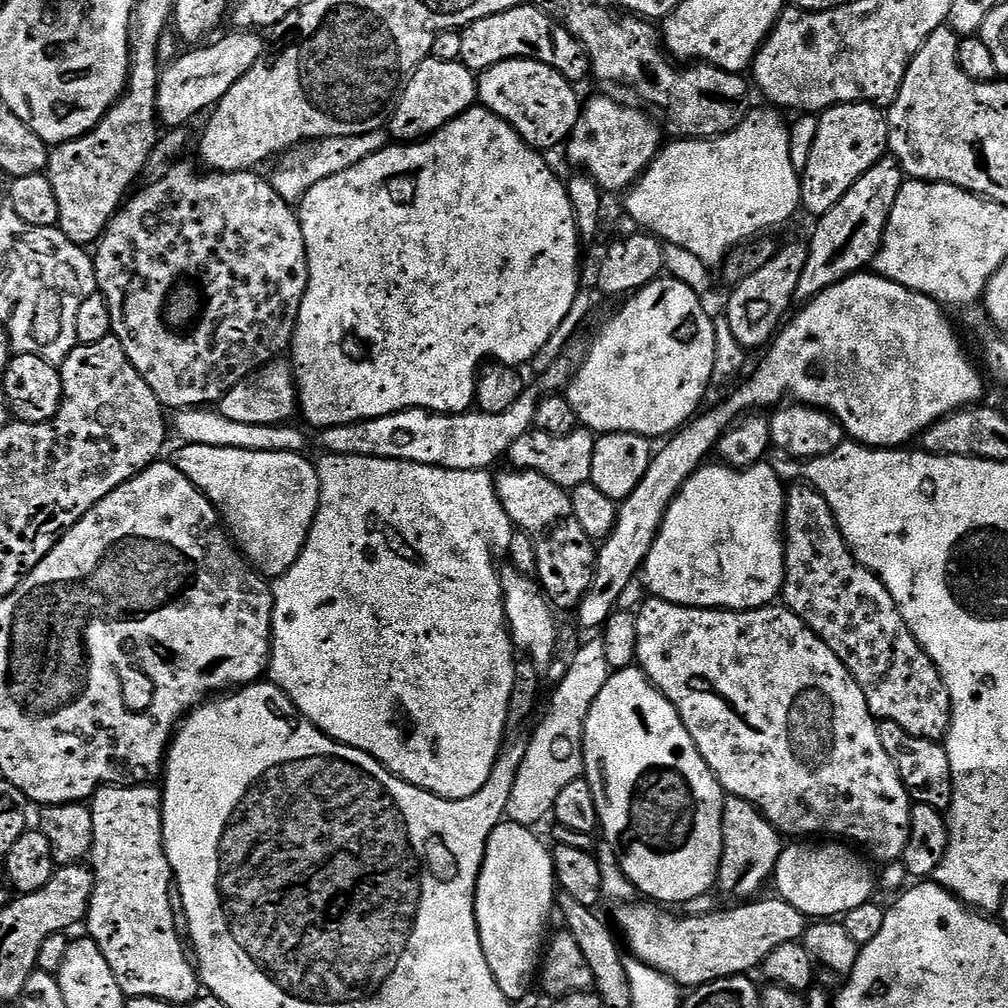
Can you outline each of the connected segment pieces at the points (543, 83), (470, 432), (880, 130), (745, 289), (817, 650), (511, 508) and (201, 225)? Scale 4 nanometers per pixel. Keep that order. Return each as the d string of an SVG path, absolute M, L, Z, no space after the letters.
M507 60L490 66L478 76L478 100L483 107L502 118L531 148L545 150L556 148L571 136L580 117L582 100L576 97L573 81L566 79L558 70L537 60Z
M562 358L550 366L550 370L539 373L541 392L532 386L525 387L522 398L505 410L503 414L486 414L479 410L467 412L428 412L425 408L407 408L382 418L359 420L325 428L319 433L320 444L325 453L334 456L369 456L383 460L405 460L459 472L483 472L491 464L503 461L510 446L522 438L522 434L533 431L538 406L544 394L556 394L567 389L574 375L574 364Z
M839 104L819 113L818 134L800 177L800 203L812 218L825 216L834 205L888 152L888 121L875 104Z
M807 243L777 247L761 268L731 289L732 297L728 300L726 315L734 338L745 350L763 349L779 333L789 315L788 307L796 300L798 278L802 278L802 266L806 266L807 257Z
M645 599L636 612L638 622L636 664L651 680L652 685L678 710L686 730L690 730L690 738L694 738L694 746L698 746L706 766L710 766L720 787L728 796L737 796L750 802L776 827L776 831L785 837L816 838L819 837L816 836L819 832L829 832L832 835L829 837L843 838L857 845L865 844L880 860L899 861L906 850L913 803L908 798L906 786L902 786L898 778L898 770L894 770L894 762L890 762L890 754L882 750L882 738L878 738L876 729L878 721L872 715L870 706L866 706L866 694L862 694L862 686L858 686L850 670L846 670L844 663L836 657L834 650L830 650L830 646L826 646L826 642L819 640L814 630L807 628L804 621L789 612L787 607L776 607L751 610L687 608L665 600Z
M507 471L502 473L501 476L495 477L496 493L513 525L519 531L528 535L534 542L534 550L538 554L536 576L540 587L544 590L544 595L548 597L553 609L579 609L580 600L590 590L592 579L596 573L598 548L586 534L586 530L582 530L578 518L574 518L571 495L565 489L559 488L554 482L550 482L550 478L546 478L537 472Z
M184 163L173 164L160 178L148 182L136 197L133 195L113 216L94 248L96 287L99 295L106 298L106 306L110 306L112 335L118 338L118 342L122 342L122 350L126 350L126 358L130 358L134 370L142 374L146 386L154 390L154 394L168 410L215 405L238 382L247 380L252 373L258 372L263 364L283 357L292 343L298 310L302 306L302 298L308 285L308 259L297 209L281 198L265 177L263 180L256 176L260 174L252 170L213 172Z

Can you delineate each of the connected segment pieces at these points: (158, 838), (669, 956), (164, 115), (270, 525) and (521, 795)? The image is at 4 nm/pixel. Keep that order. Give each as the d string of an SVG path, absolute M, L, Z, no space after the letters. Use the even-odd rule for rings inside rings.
M105 786L92 797L90 807L94 818L94 842L90 867L94 886L88 903L87 935L100 947L102 954L106 954L106 962L110 962L110 970L114 970L114 978L118 978L118 986L125 997L145 996L168 1000L173 1006L191 1005L201 995L202 985L197 965L190 959L189 949L175 929L177 909L170 898L170 884L174 877L164 849L161 799L161 789L156 786Z
M761 898L753 899L751 902L740 902L737 908L728 908L725 912L719 912L719 910L713 910L703 916L686 916L683 914L677 914L675 916L675 911L669 910L667 907L661 906L655 902L640 902L644 904L638 904L639 902L631 903L621 903L619 907L616 908L616 924L615 927L618 929L620 927L619 935L622 937L624 935L623 943L626 945L628 943L628 948L635 959L640 960L643 964L649 964L652 968L656 968L659 972L665 972L666 975L671 977L672 980L676 981L677 984L683 986L685 989L691 990L693 988L698 988L702 984L709 984L715 980L721 980L724 976L743 976L745 974L751 973L753 970L751 968L759 969L764 963L764 959L773 952L778 946L786 946L787 944L795 944L804 935L804 929L806 927L806 918L798 910L794 910L794 906L790 906L790 902L781 900L779 898L773 898L773 900L760 900Z
M236 30L234 34L230 34L218 42L212 44L206 44L198 46L188 50L179 55L178 58L169 63L161 73L159 90L158 90L158 102L156 103L157 117L161 120L161 123L165 127L183 127L187 125L188 120L194 117L196 114L212 107L215 107L230 90L236 82L240 81L242 77L253 68L254 64L258 60L263 59L264 53L264 42L261 38L263 36L254 30Z
M181 443L179 447L180 449L173 456L170 456L170 462L216 507L229 537L240 549L244 559L265 578L278 578L282 574L286 574L286 570L290 570L290 566L294 566L294 562L298 562L298 558L306 546L306 538L310 534L316 511L320 505L320 474L317 465L315 463L311 464L307 460L307 455L292 452L255 452L254 450L236 449L230 446L198 446L197 444L185 443Z
M596 640L586 650L578 651L564 680L557 686L548 710L530 736L526 758L519 768L511 790L505 815L513 823L524 827L537 827L537 823L551 815L554 802L563 787L579 779L584 771L584 728L594 699L602 692L612 669L606 662L603 643Z

